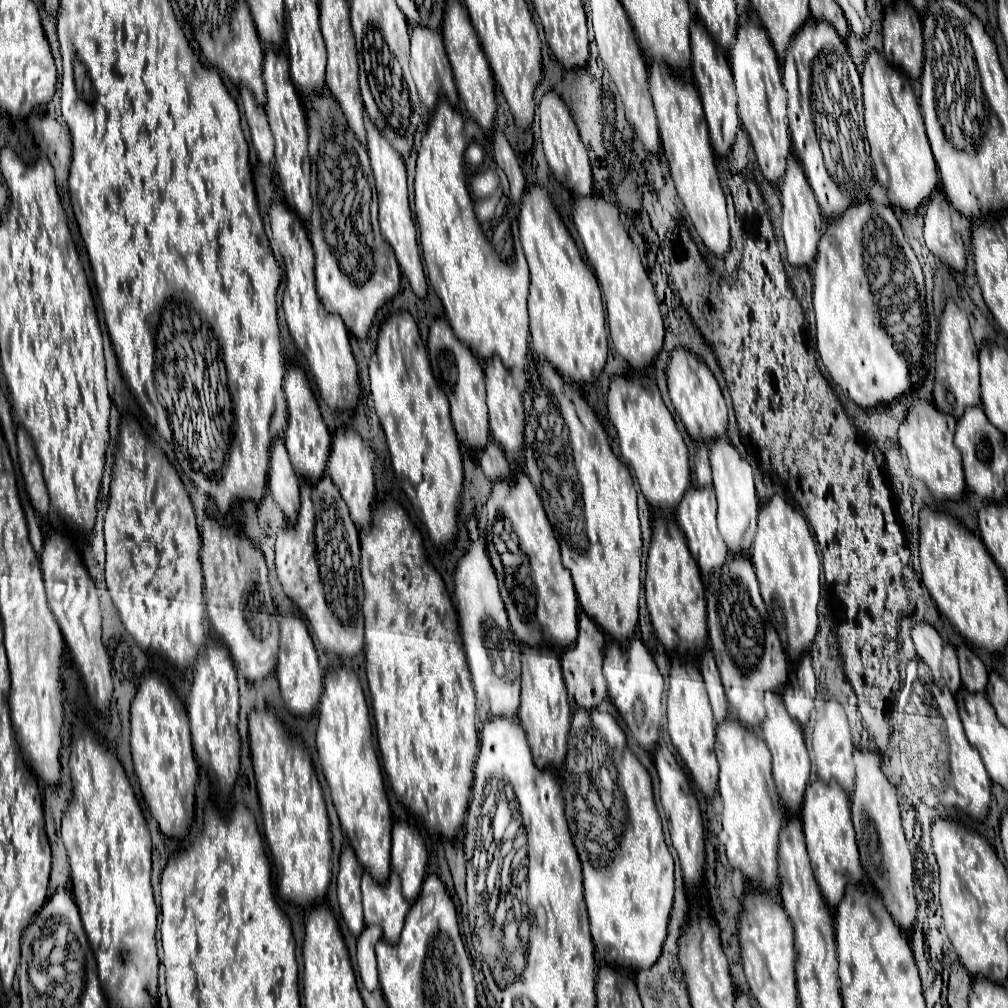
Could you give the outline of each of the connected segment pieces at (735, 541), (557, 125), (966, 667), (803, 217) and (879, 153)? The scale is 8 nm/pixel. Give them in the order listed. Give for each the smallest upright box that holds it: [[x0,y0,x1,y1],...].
[[708,438,760,556],[540,92,594,196],[958,644,988,692],[780,154,822,266],[862,52,938,210]]

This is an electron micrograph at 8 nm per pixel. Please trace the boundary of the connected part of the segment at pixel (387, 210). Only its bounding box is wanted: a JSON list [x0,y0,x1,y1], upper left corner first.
[364,116,428,298]

